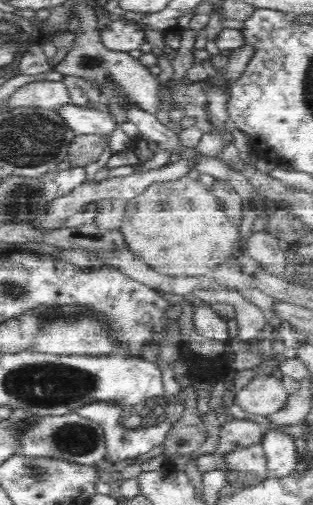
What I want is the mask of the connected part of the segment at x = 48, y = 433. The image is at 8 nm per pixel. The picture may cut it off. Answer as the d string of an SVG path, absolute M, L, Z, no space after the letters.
M78 413L64 416L45 416L38 425L32 425L23 436L19 450L28 456L50 456L79 465L93 466L107 458L107 442L102 426Z

